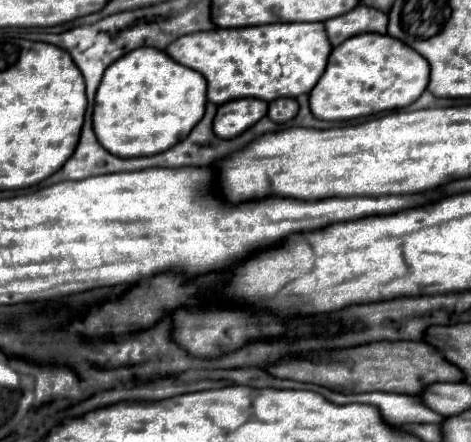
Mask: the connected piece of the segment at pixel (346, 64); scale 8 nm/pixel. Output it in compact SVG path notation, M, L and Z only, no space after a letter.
M358 34L336 46L326 72L310 92L310 110L320 120L354 120L410 106L426 90L428 60L388 34Z

